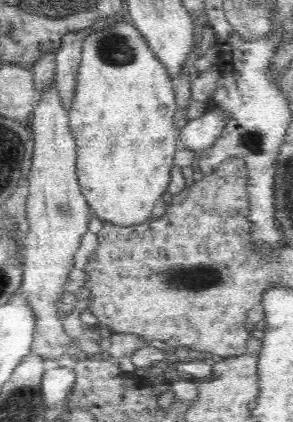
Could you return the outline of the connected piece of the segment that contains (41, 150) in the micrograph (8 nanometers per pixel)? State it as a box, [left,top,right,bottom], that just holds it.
[18,83,93,362]

